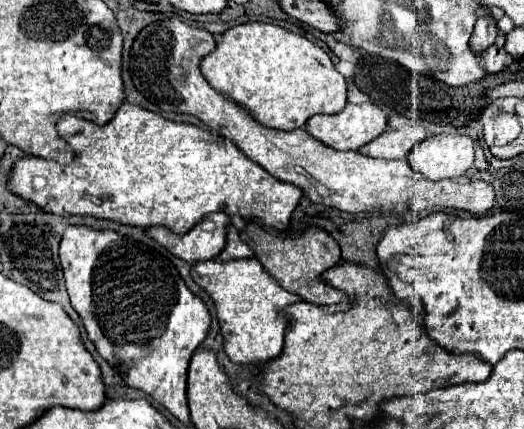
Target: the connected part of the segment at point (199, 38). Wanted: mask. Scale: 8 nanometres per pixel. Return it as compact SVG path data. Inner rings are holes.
M166 18L148 24L132 46L130 70L136 88L164 112L192 114L206 122L212 130L224 138L234 140L240 150L274 178L306 188L312 202L332 206L344 212L420 212L426 208L456 208L472 214L488 214L496 206L494 186L486 180L470 176L458 176L452 180L428 180L420 172L412 170L408 160L376 160L362 156L360 152L338 152L320 140L312 138L304 128L294 132L276 130L260 124L252 114L244 112L244 106L218 92L200 72L200 62L216 48L216 40L208 30L192 28L178 18ZM308 176L334 190L332 196L320 196L314 186L308 188Z

